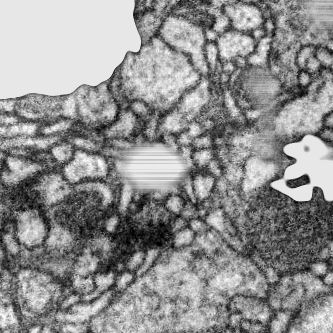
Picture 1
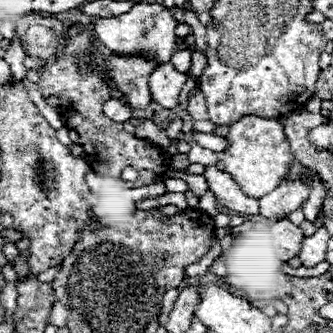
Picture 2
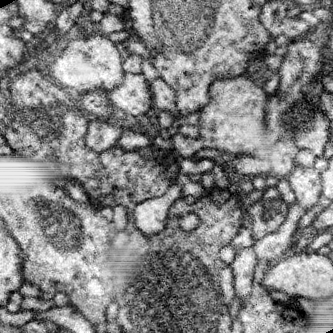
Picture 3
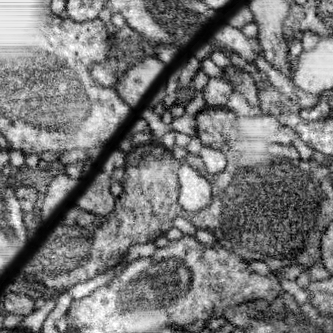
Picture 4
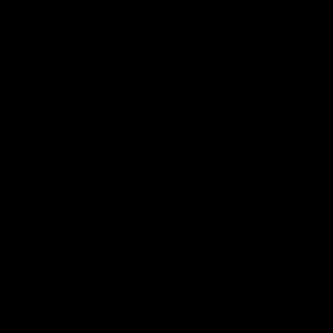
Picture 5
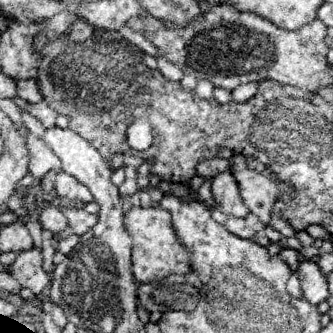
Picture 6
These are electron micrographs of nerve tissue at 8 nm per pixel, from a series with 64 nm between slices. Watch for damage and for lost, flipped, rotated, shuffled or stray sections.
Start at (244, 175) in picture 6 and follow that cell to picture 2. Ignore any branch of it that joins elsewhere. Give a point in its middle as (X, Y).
(149, 28)

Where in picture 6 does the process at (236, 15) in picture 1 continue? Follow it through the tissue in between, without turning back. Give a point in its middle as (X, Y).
(14, 237)

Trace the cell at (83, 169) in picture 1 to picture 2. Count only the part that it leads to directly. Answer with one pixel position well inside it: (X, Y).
(164, 83)

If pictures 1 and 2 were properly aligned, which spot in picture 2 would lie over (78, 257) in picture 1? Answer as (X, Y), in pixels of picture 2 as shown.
(77, 77)

